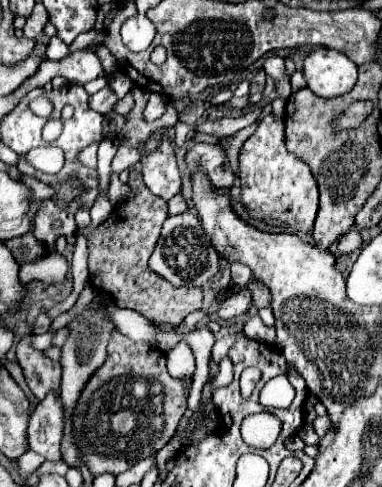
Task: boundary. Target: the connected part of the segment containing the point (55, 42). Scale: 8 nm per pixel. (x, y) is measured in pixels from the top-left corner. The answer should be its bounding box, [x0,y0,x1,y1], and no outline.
[46,37,68,61]

